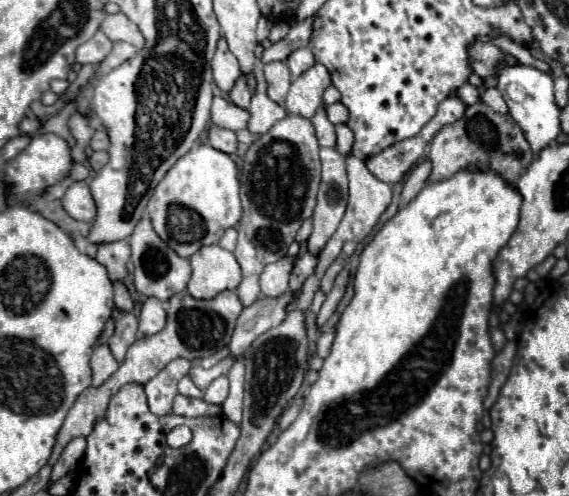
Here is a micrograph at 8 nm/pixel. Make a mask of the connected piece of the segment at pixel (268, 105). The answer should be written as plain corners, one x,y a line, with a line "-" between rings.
256,65
256,79
258,79
258,87
256,87
256,95
252,97
252,105
248,109
250,119
248,119
248,131
254,135
262,135
266,131
270,131
270,127
284,119
286,109
278,103
272,103
272,99
268,99
266,95
266,81
262,75
262,65

